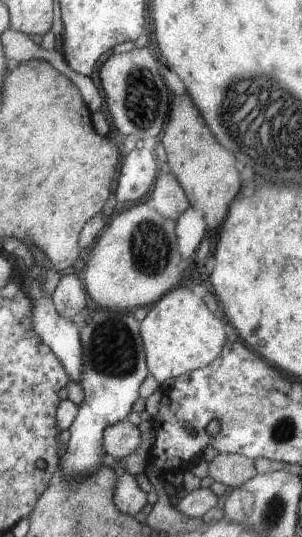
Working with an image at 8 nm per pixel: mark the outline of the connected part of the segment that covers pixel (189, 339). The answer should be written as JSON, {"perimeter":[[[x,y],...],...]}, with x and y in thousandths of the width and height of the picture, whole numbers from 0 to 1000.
{"perimeter":[[[566,536],[487,577],[457,611],[477,642],[487,691],[520,713],[682,682],[725,661],[748,633],[738,615],[745,598],[712,590],[629,538]]]}

